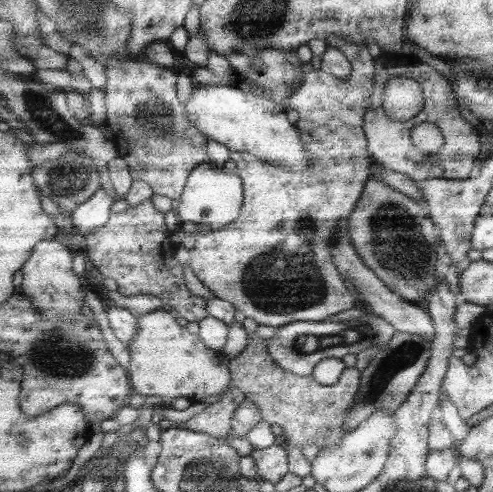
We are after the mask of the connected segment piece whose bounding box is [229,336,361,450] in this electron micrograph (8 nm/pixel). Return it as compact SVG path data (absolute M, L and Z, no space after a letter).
M249 336L245 350L229 360L229 372L229 388L241 390L245 400L257 406L261 420L279 426L283 430L281 440L293 442L299 448L309 442L317 450L325 450L337 446L347 434L343 430L345 418L361 384L361 372L357 368L345 368L333 386L321 386L311 376L295 376L279 368L269 356L267 346L257 336Z

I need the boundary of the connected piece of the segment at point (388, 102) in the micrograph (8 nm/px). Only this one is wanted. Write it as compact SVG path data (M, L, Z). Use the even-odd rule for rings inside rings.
M395 78L395 86L385 88L385 100L379 108L389 116L389 120L405 122L419 114L423 104L419 82L411 78Z

